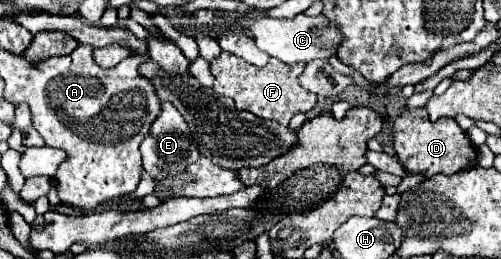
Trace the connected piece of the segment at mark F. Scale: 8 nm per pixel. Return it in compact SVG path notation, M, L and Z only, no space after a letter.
M226 51L210 61L210 73L214 75L214 93L234 99L236 107L242 111L250 111L262 119L274 119L280 125L288 125L296 113L308 113L318 103L318 95L306 91L300 85L298 77L302 75L302 71L304 63L286 65L272 57L266 67L256 67Z

